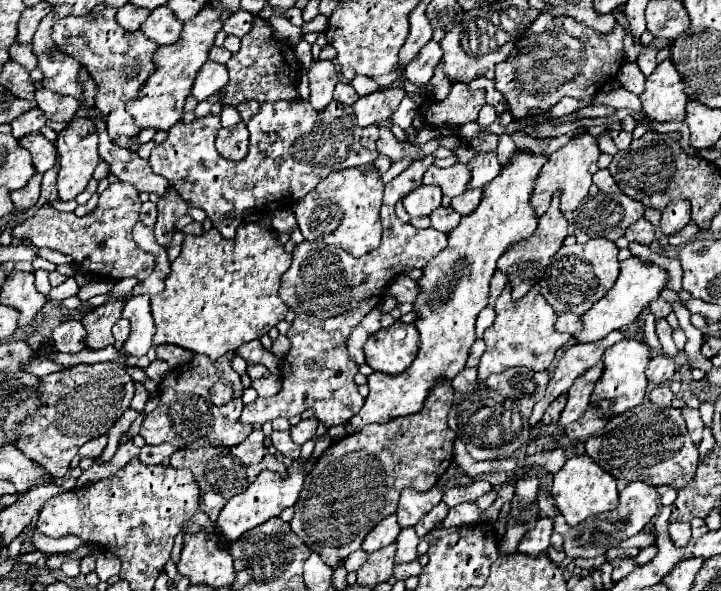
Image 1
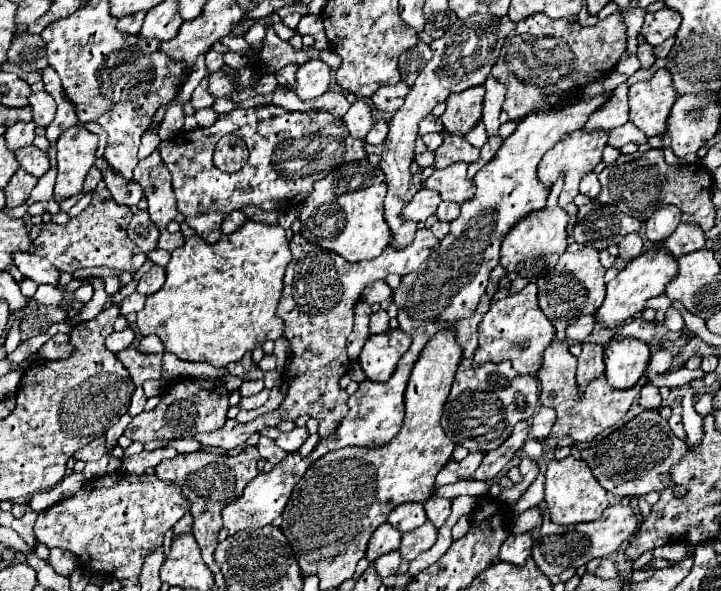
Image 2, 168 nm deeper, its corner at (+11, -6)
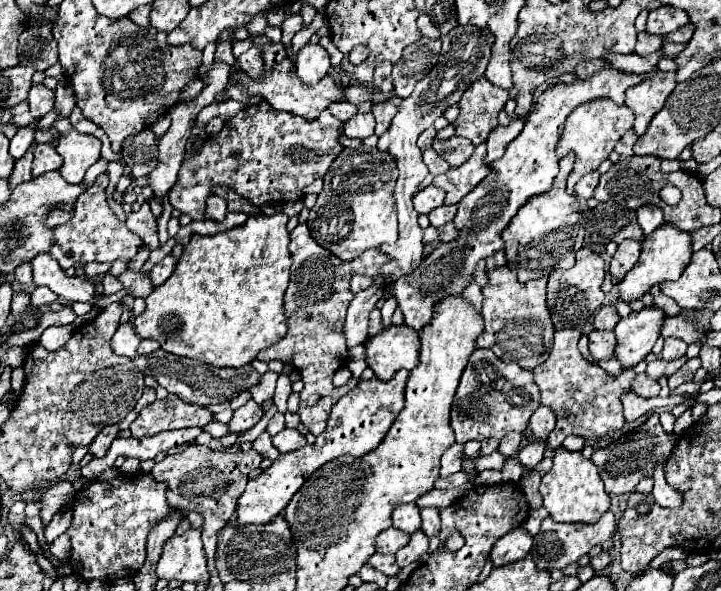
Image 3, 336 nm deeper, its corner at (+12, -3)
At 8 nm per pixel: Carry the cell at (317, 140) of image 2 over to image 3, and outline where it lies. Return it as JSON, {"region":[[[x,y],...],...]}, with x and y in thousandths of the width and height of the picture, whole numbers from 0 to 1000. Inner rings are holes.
{"region":[[[369,171],[344,178],[302,228],[288,232],[275,259],[255,269],[247,306],[236,323],[236,343],[250,360],[280,374],[294,313],[322,316],[355,350],[444,327],[452,289],[477,252],[469,242],[469,225],[474,225],[474,208],[455,184],[430,205],[416,195],[383,188]]]}

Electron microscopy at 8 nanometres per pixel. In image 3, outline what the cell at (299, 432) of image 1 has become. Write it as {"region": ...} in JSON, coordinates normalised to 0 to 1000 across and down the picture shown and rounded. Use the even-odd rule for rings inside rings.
{"region":[[[391,726],[386,736],[377,739],[377,750],[388,766],[402,766],[402,763],[422,756],[424,739],[416,736],[416,729],[411,729],[411,726]]]}

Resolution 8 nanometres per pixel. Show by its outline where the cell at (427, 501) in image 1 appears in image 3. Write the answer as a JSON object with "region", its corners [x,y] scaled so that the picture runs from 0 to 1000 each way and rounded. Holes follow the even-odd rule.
{"region":[[[563,851],[563,854],[555,854],[549,858],[546,871],[544,871],[544,882],[546,882],[546,892],[549,895],[558,895],[563,902],[574,902],[583,895],[583,861],[577,858],[577,851]]]}

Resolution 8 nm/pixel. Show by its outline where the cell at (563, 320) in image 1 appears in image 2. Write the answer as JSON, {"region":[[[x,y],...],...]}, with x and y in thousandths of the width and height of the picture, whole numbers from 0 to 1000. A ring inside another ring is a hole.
{"region":[[[806,535],[806,538],[798,541],[792,552],[786,552],[786,558],[784,558],[784,575],[786,575],[789,582],[809,579],[809,575],[820,565],[822,552],[825,552],[825,545],[822,545],[820,535]]]}

